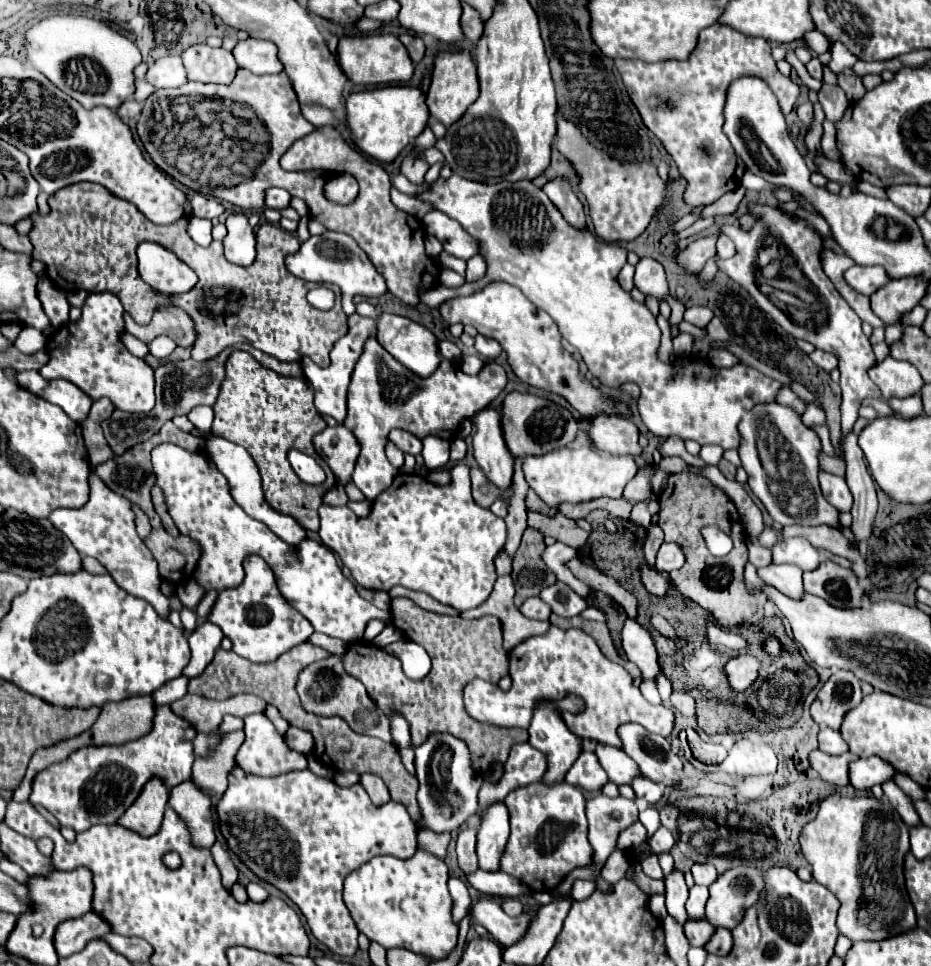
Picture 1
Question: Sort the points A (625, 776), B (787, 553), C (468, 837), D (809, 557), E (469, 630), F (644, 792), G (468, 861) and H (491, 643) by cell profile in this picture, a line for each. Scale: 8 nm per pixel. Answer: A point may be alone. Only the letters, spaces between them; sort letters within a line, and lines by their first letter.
A
B D
C G
E H
F

